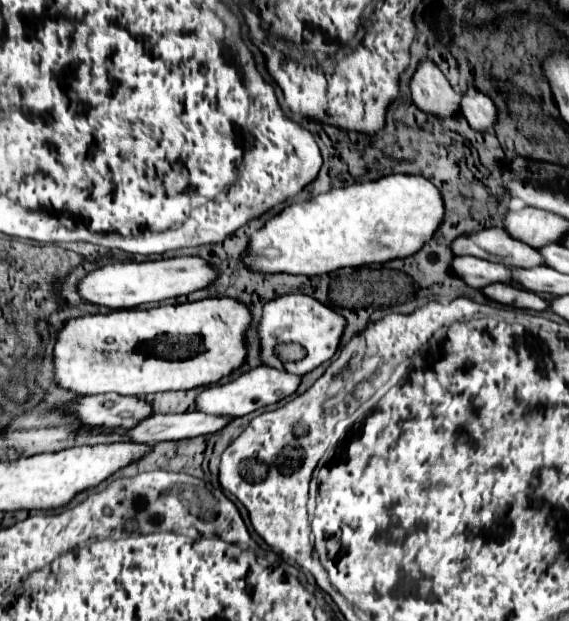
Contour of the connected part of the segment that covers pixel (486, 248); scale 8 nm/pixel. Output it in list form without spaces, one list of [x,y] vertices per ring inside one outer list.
[[[489,228],[469,236],[461,236],[451,244],[455,256],[479,256],[489,262],[505,264],[509,268],[537,268],[545,264],[539,250],[511,238],[505,230]]]

